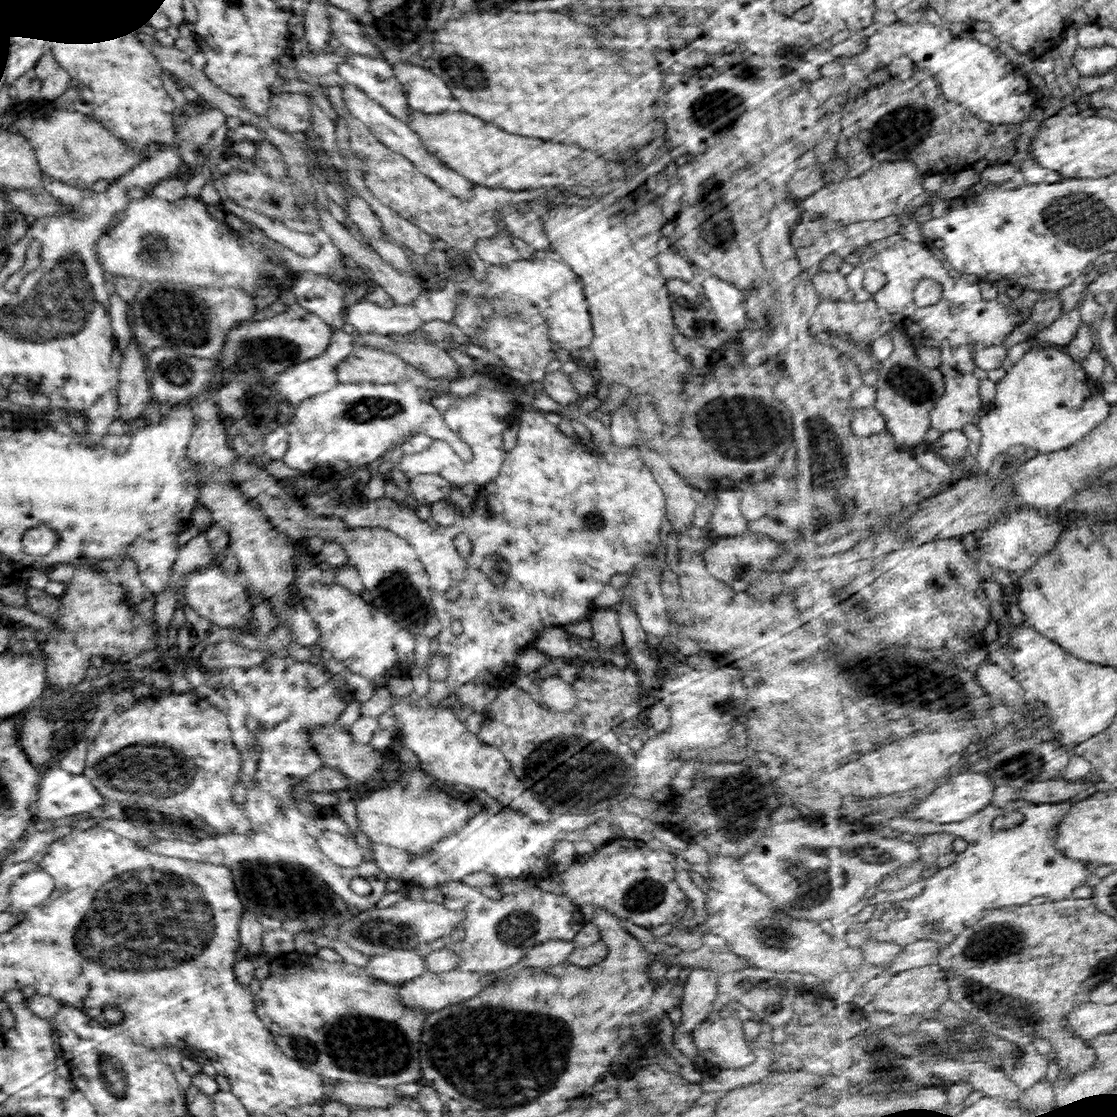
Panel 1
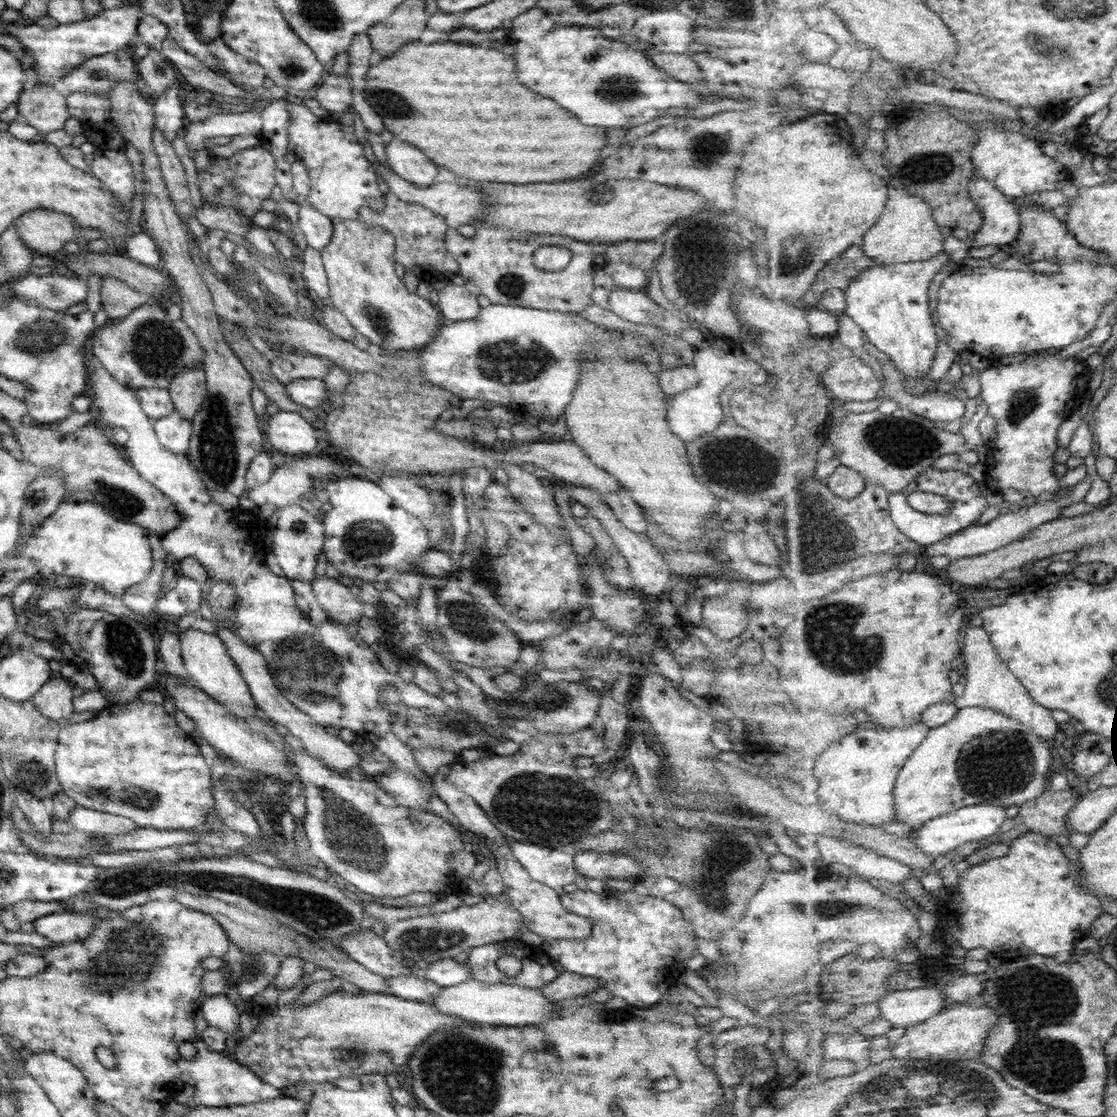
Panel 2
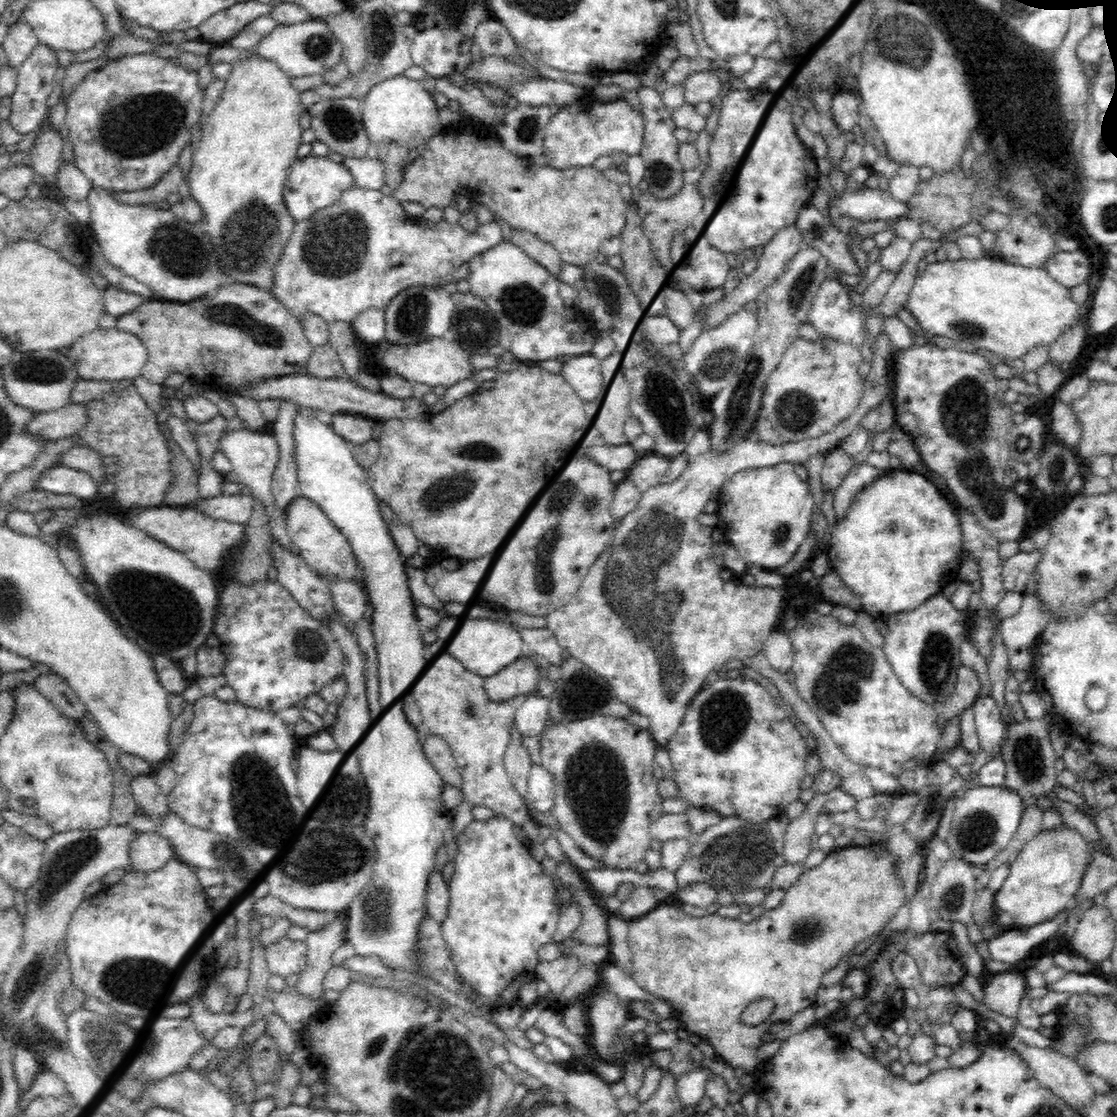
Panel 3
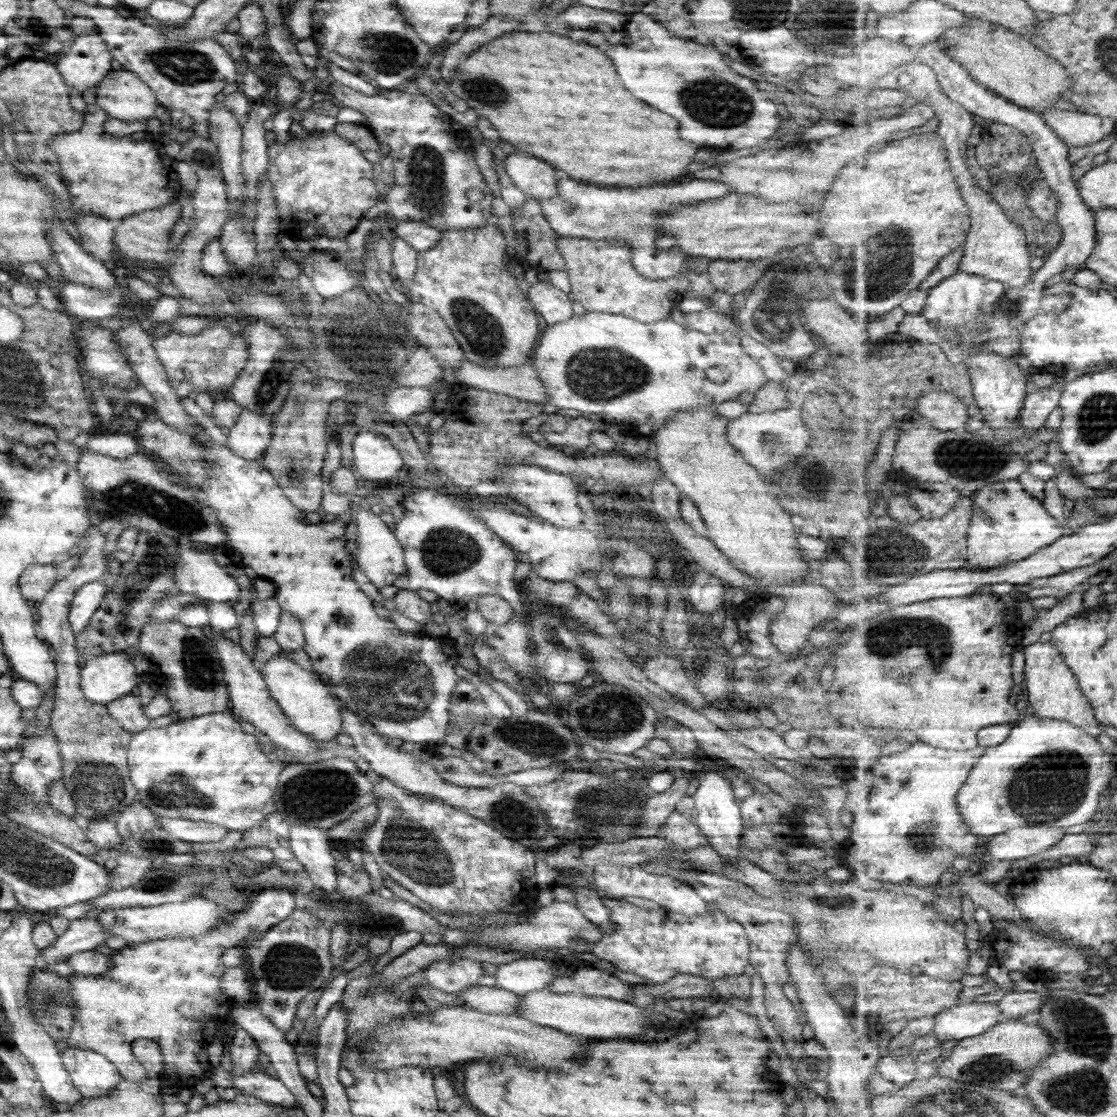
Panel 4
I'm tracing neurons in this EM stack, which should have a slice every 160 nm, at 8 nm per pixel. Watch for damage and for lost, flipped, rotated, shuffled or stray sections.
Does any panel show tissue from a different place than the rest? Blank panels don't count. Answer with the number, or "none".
3

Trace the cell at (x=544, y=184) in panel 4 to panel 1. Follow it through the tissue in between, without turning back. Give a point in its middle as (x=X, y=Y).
(x=425, y=93)

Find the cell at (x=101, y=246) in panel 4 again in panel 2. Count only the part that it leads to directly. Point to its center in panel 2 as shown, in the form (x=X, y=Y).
(x=15, y=256)

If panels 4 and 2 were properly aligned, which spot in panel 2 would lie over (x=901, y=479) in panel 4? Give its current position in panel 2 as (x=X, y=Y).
(x=829, y=458)

